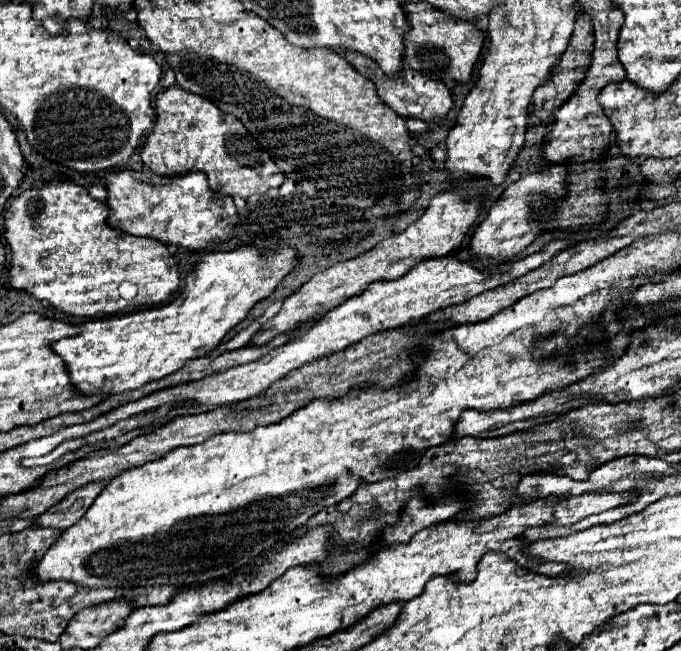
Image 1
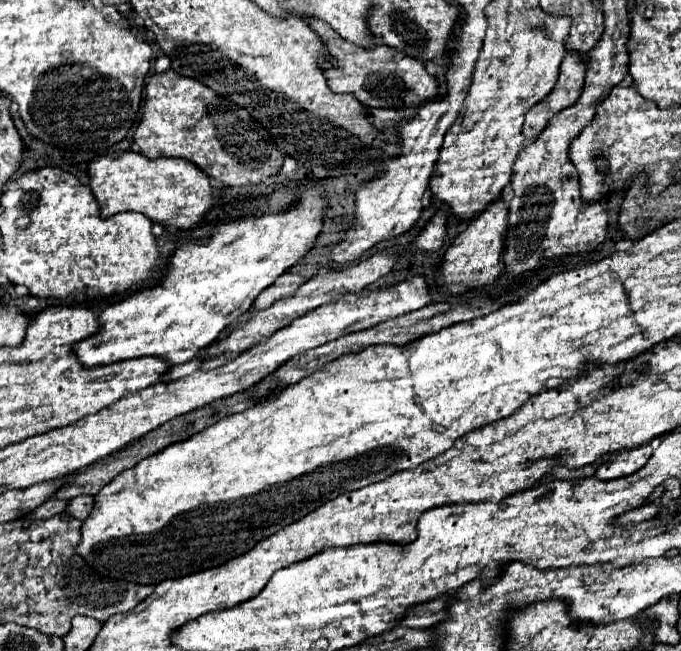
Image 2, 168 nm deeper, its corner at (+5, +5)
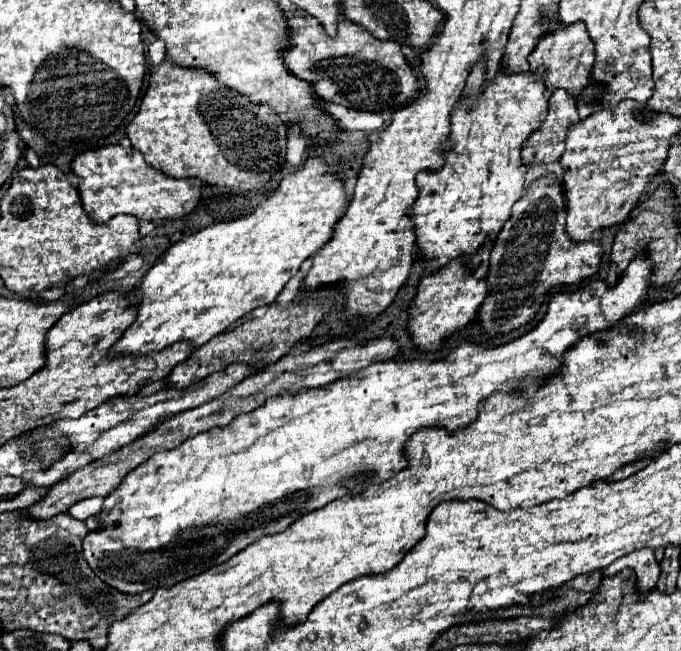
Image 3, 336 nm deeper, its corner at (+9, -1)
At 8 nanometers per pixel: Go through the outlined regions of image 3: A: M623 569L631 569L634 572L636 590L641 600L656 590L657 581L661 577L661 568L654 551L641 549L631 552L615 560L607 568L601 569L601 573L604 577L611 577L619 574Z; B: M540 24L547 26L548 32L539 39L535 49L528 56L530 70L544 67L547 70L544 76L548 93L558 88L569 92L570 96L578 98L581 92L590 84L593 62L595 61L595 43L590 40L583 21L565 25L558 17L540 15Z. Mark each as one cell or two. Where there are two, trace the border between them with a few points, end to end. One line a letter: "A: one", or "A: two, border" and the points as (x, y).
A: one
B: one

